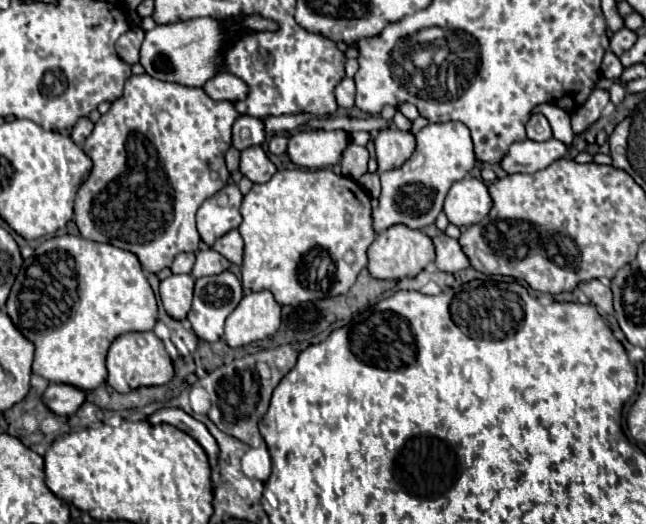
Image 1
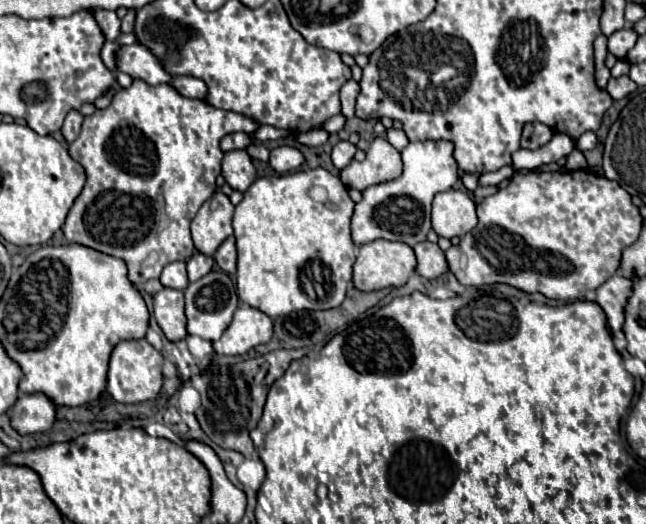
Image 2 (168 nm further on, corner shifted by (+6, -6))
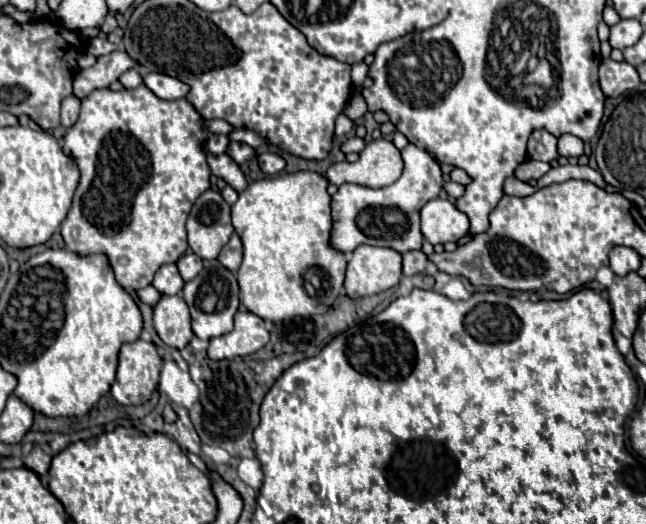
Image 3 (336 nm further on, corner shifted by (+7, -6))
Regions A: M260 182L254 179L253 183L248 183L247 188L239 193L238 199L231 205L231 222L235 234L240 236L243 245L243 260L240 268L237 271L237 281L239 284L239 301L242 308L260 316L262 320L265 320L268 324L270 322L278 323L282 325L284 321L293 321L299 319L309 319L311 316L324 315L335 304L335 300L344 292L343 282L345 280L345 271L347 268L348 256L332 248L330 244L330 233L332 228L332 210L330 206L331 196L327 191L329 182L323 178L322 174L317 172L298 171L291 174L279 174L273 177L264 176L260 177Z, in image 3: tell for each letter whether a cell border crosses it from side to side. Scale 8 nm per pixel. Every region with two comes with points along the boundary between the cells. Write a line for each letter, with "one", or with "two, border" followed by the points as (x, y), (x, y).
A: one

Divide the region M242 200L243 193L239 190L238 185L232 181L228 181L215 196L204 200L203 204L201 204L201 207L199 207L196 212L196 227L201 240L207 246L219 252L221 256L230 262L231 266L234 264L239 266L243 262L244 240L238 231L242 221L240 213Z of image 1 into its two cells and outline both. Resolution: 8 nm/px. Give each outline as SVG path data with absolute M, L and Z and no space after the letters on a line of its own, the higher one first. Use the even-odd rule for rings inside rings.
M228 183L215 196L203 201L196 212L196 227L201 240L209 247L221 236L239 229L243 193L236 183Z
M233 229L227 234L221 236L215 243L212 249L219 252L230 265L239 266L243 262L244 256L244 240L238 229Z

